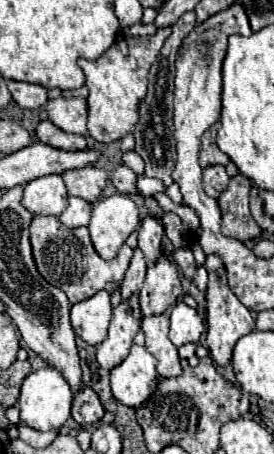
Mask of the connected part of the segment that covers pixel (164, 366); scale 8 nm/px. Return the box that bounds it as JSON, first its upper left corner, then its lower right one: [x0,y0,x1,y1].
[141,314,183,378]

